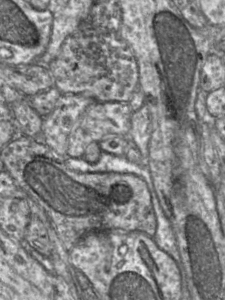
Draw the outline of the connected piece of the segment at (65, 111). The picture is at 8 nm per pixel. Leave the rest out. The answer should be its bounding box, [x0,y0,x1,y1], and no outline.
[41,94,96,156]

